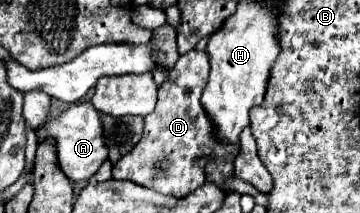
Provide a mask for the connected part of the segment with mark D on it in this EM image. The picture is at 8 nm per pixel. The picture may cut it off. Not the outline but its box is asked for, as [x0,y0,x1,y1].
[112,50,238,196]

